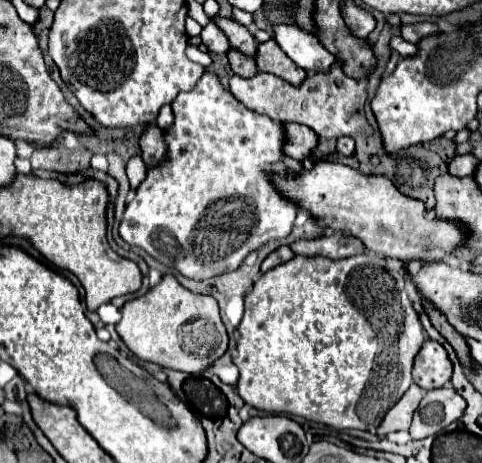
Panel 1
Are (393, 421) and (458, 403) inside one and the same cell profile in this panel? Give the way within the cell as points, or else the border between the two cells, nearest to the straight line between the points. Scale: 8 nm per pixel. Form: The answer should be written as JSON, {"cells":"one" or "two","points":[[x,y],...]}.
{"cells":"two","points":[[410,428],[413,422],[414,414],[416,413],[416,410],[418,409],[418,406],[420,405],[422,398],[425,396],[425,391]]}

